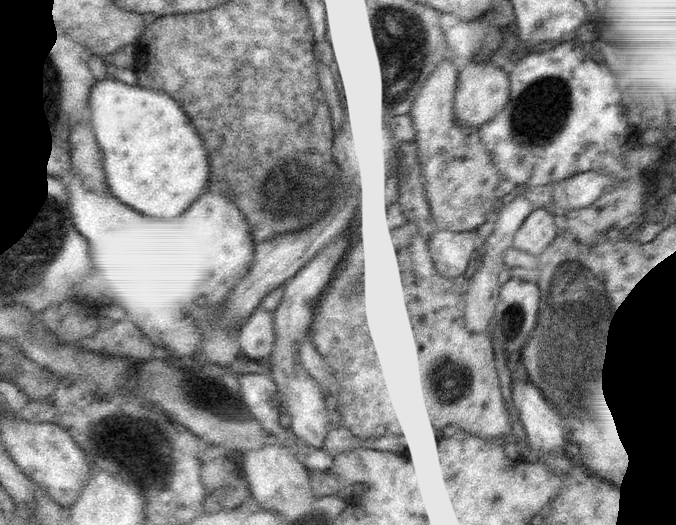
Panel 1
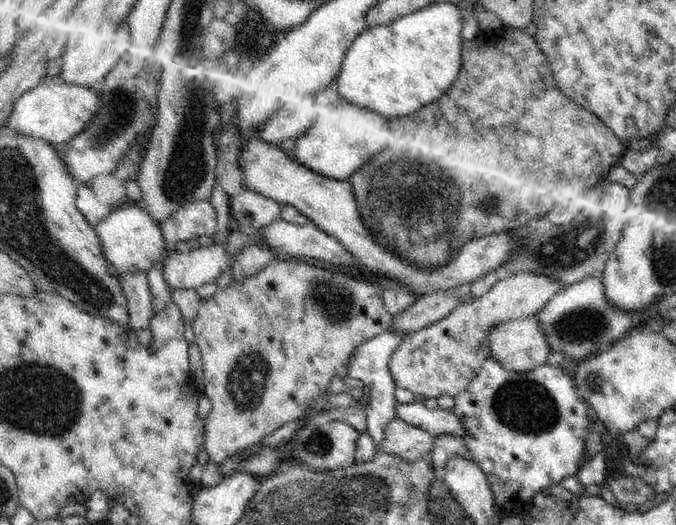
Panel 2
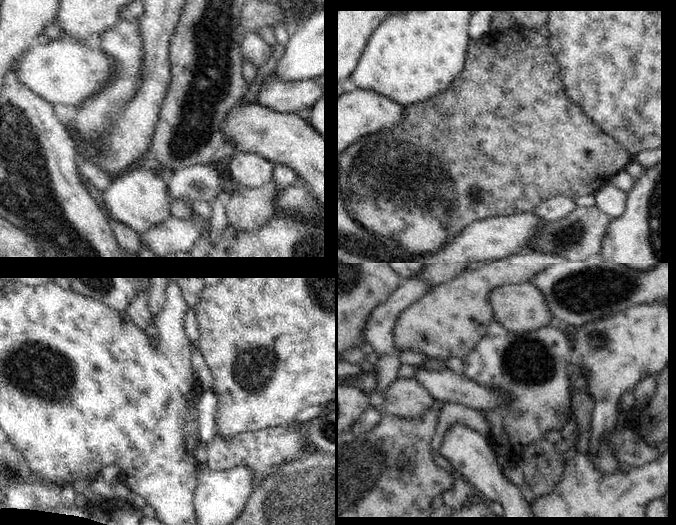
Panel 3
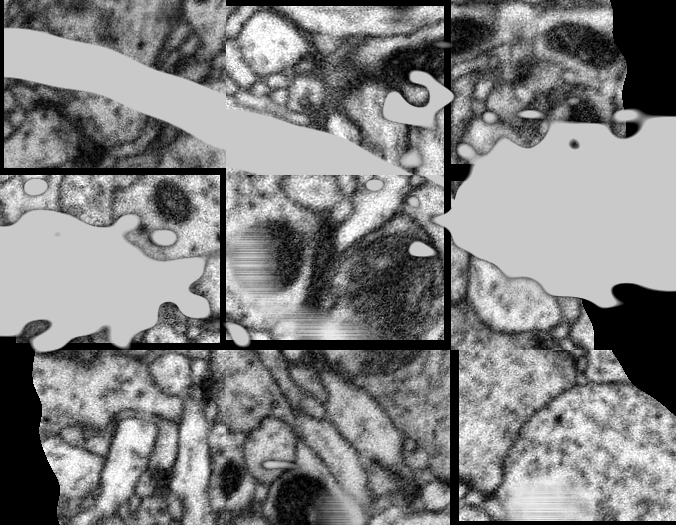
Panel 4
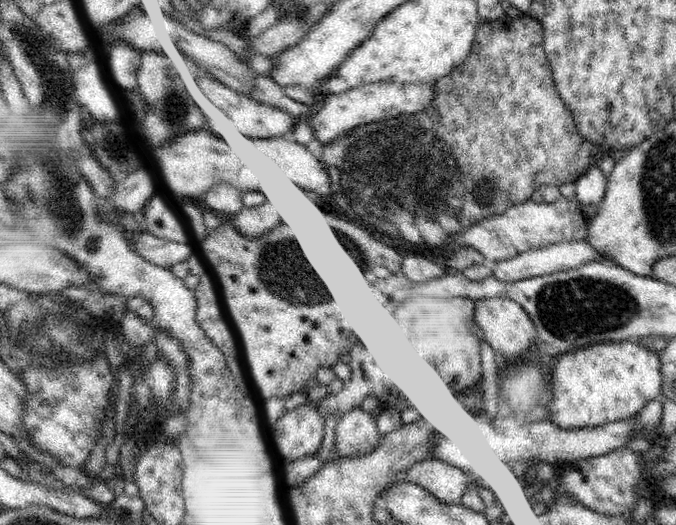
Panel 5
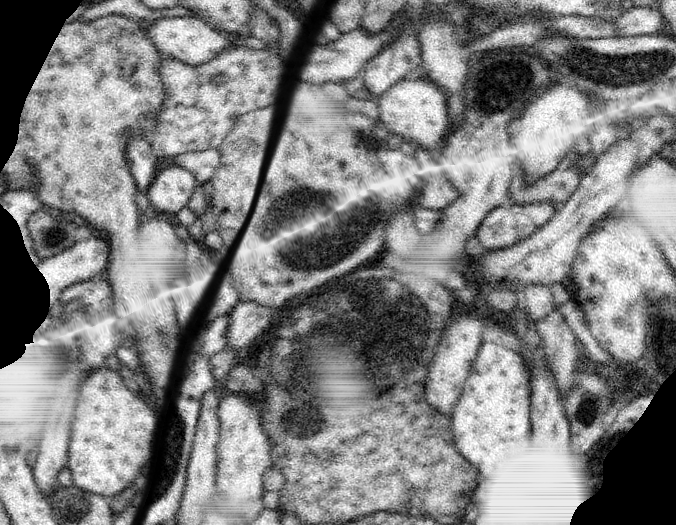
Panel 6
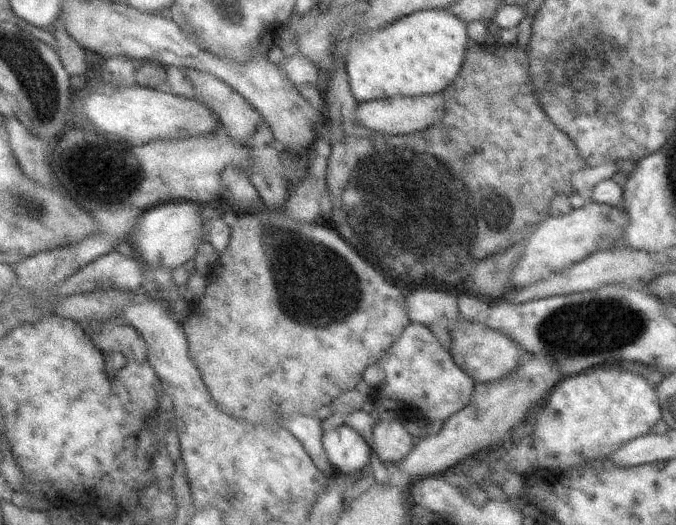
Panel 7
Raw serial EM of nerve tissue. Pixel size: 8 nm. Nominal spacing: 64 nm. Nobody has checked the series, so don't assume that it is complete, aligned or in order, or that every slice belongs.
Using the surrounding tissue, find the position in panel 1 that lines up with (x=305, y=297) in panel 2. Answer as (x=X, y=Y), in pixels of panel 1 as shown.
(x=351, y=311)

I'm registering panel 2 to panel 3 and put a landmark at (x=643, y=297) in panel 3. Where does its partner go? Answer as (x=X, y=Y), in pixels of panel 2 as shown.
(x=635, y=332)

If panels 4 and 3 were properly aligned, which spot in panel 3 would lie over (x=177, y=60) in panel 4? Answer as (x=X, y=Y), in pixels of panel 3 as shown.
(x=165, y=338)

